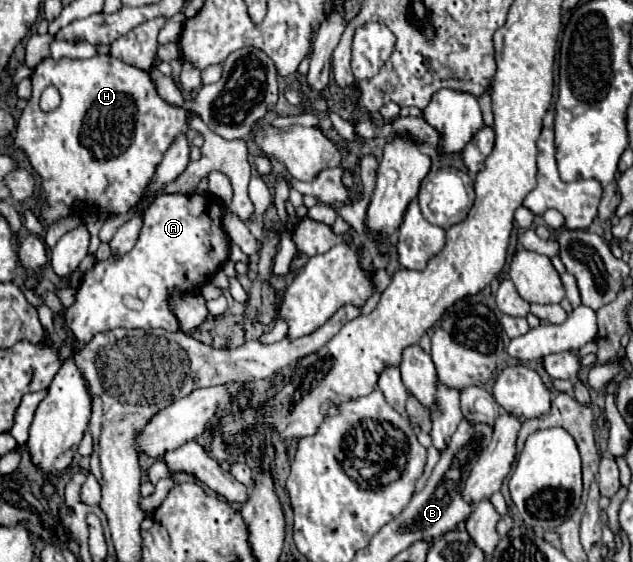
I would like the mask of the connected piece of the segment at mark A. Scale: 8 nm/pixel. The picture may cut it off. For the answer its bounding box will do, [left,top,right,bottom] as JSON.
[69,194,229,348]

